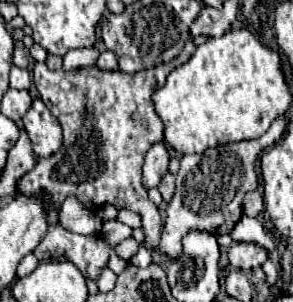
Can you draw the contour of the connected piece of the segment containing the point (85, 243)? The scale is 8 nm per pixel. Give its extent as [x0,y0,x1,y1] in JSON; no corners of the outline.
[33,211,139,281]

